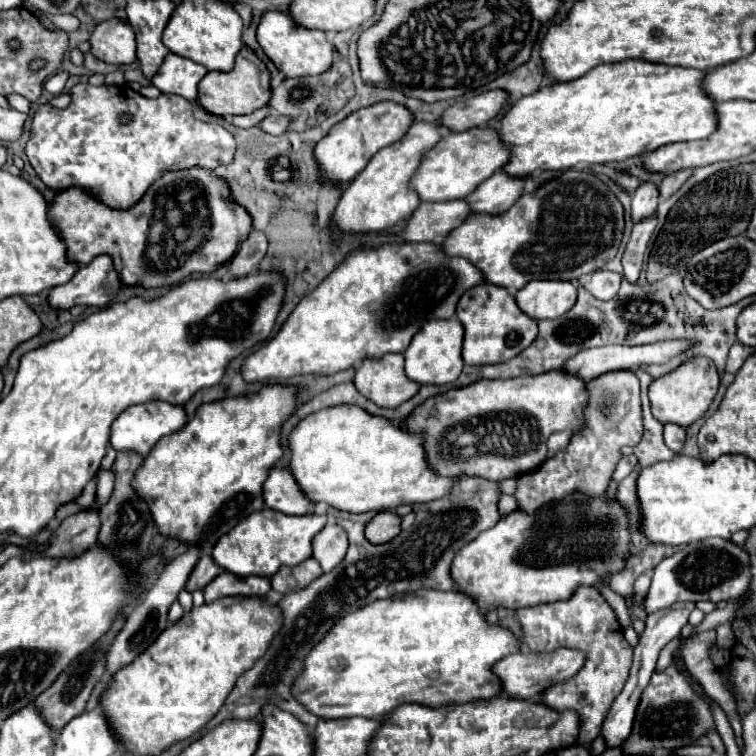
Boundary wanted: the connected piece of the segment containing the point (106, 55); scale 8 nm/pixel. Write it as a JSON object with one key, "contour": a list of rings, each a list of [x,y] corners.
{"contour":[[[106,20],[90,36],[92,54],[108,64],[126,66],[136,60],[134,30],[124,20]]]}

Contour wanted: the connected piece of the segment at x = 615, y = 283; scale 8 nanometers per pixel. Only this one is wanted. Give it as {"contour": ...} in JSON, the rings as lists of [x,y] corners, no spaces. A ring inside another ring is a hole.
{"contour":[[[598,270],[594,274],[590,274],[584,280],[584,288],[598,300],[610,300],[616,296],[618,288],[620,288],[620,274],[614,274],[610,270]]]}

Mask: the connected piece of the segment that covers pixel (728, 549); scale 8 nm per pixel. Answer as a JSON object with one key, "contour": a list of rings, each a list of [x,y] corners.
{"contour":[[[710,538],[700,540],[698,544],[686,544],[670,558],[664,558],[656,568],[652,576],[652,586],[646,596],[646,610],[656,612],[660,608],[666,608],[674,604],[676,600],[712,600],[714,604],[722,600],[736,600],[744,596],[752,582],[752,564],[750,554],[734,544],[732,540],[722,538]]]}

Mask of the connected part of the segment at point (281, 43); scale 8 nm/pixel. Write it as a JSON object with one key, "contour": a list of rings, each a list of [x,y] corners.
{"contour":[[[266,10],[256,30],[258,44],[262,46],[264,54],[276,64],[276,68],[286,78],[302,78],[302,76],[316,76],[330,68],[334,58],[334,46],[328,42],[326,34],[320,30],[310,30],[298,26],[294,18],[280,10]]]}

